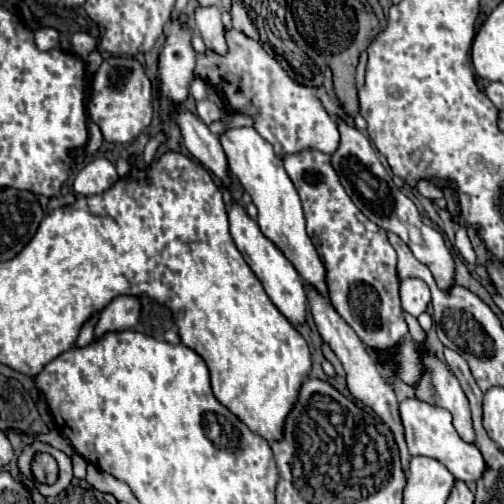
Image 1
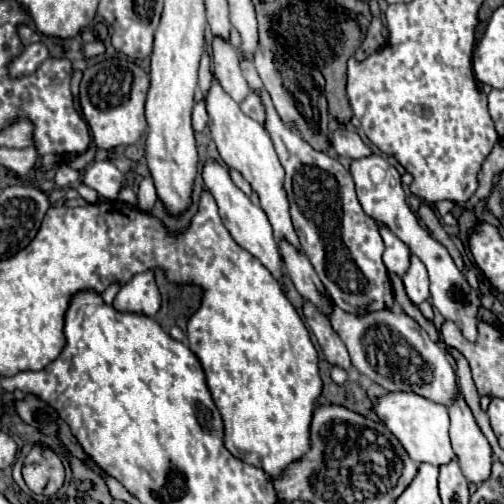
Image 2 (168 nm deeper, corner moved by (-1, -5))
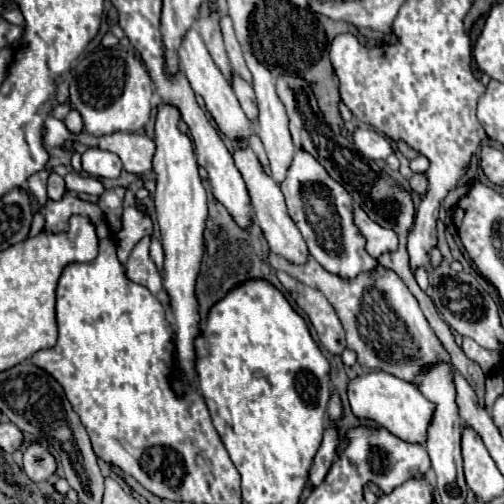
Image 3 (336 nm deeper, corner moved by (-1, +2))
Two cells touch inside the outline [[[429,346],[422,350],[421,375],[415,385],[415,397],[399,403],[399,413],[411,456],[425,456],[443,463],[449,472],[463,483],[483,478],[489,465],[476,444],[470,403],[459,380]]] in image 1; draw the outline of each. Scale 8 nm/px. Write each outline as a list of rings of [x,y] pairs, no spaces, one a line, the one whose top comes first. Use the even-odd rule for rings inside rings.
[[[426,345],[422,350],[422,370],[414,388],[415,398],[423,403],[429,403],[429,405],[438,406],[449,411],[449,414],[452,415],[453,427],[455,427],[455,431],[457,431],[459,437],[468,443],[476,442],[475,432],[472,426],[470,403],[467,396],[461,388],[457,377],[455,377],[453,372],[450,371],[450,368],[448,368],[448,365],[441,361],[435,354],[436,353]]]
[[[413,397],[399,403],[399,413],[411,456],[437,459],[449,469],[456,480],[466,484],[479,481],[483,478],[485,471],[489,470],[489,465],[485,462],[485,457],[477,447],[476,442],[468,443],[459,437],[455,427],[453,427],[452,415],[446,409],[423,403]]]

